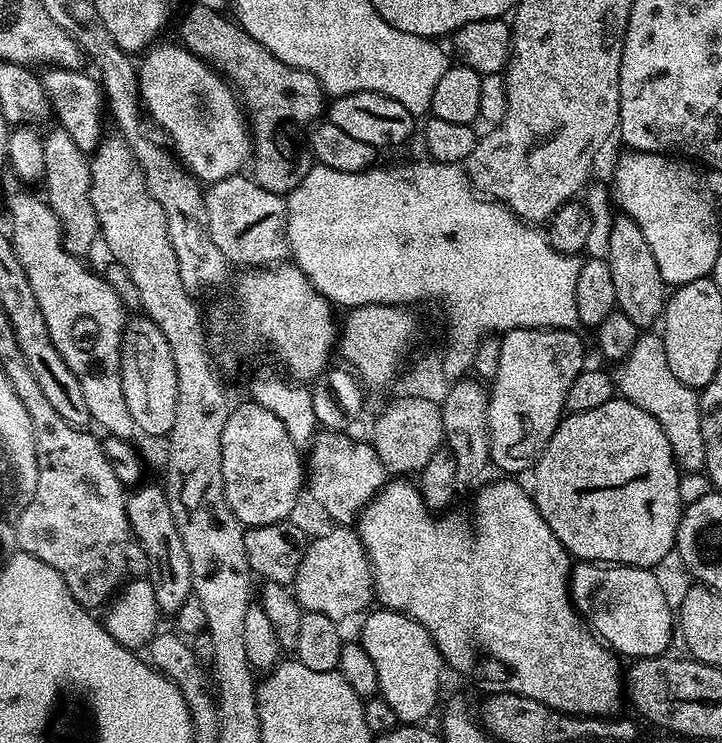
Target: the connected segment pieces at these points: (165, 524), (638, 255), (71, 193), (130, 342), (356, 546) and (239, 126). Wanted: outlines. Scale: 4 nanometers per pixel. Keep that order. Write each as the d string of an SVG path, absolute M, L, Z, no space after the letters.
M141 483L128 496L128 526L131 535L140 541L142 550L146 550L146 558L150 558L148 580L154 586L154 598L158 598L161 615L174 616L182 602L192 595L190 558L186 558L182 534L178 534L178 526L174 526L174 514L170 514L168 496L159 483Z
M613 215L607 262L610 274L614 277L614 294L618 311L626 314L626 318L634 322L637 330L651 329L648 327L663 317L666 285L658 270L658 262L654 262L654 254L650 254L646 238L642 238L642 230L638 230L638 222L634 222L629 216Z
M53 126L49 132L43 133L43 137L42 150L46 161L46 170L42 181L43 195L64 232L66 250L75 256L87 257L86 254L91 250L92 243L97 243L100 235L100 223L94 214L94 202L90 202L92 166L89 153L78 150L77 143L62 127Z
M137 315L137 320L129 319L124 325L122 346L120 347L120 374L122 376L122 395L126 397L126 410L130 410L130 418L134 418L137 429L148 436L167 437L174 426L174 413L178 407L178 374L174 366L174 354L170 354L170 342L166 342L166 334L154 326L147 316Z
M332 526L329 529L305 547L304 557L290 587L305 612L326 614L326 618L344 622L347 616L363 613L369 607L367 604L373 603L372 563L359 535L351 527Z
M156 42L143 53L138 64L140 103L151 123L168 135L167 143L177 160L205 185L218 182L227 176L235 176L249 163L252 155L252 134L246 113L229 81L212 65L199 60L183 43L160 44Z

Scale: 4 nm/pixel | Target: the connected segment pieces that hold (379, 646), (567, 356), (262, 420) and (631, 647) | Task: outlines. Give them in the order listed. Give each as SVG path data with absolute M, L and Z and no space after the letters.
M383 606L377 609L377 612L369 611L363 617L365 620L358 642L366 654L370 654L370 662L374 662L379 695L390 702L390 710L394 710L397 721L408 726L419 725L427 721L424 719L435 710L436 699L440 696L440 651L432 635L421 624L414 622L414 618Z
M511 328L500 336L502 354L498 354L498 374L490 382L488 393L488 433L490 434L490 460L501 468L501 473L516 474L533 467L550 442L554 430L560 425L566 409L566 390L570 382L584 371L584 344L579 331L567 328Z
M245 402L231 409L222 430L222 482L230 510L245 526L287 521L306 484L301 449L290 442L286 426L262 406Z
M580 562L570 572L572 606L581 620L617 657L645 660L647 656L663 656L669 651L668 643L674 636L674 608L668 605L668 596L660 585L657 573L650 568L609 566L599 562Z

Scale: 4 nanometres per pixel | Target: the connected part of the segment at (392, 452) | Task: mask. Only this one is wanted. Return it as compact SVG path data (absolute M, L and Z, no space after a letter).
M423 394L400 396L392 400L376 416L372 424L370 443L384 464L385 473L404 478L413 472L419 474L430 456L444 444L440 404Z

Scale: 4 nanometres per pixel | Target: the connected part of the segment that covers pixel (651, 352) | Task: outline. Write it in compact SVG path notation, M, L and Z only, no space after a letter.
M637 335L634 346L625 360L619 361L614 372L614 388L623 399L646 410L662 426L672 447L672 456L681 473L704 472L706 446L702 442L702 418L700 417L700 392L674 378L670 362L666 362L666 346L659 335Z

